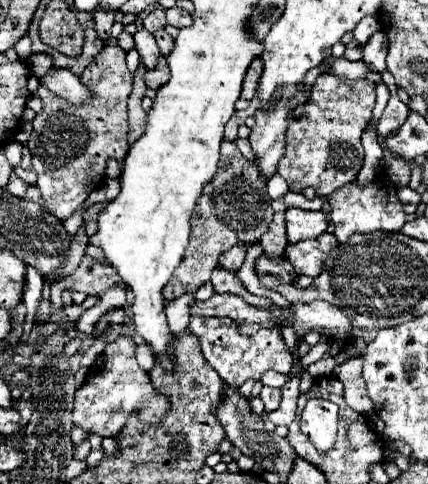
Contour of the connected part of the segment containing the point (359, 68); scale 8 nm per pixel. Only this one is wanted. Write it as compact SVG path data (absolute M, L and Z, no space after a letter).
M338 58L338 60L334 60L334 66L332 66L330 74L346 78L346 80L358 80L358 78L366 78L368 72L370 70L368 70L368 66L364 66L362 60L350 62L346 58Z

